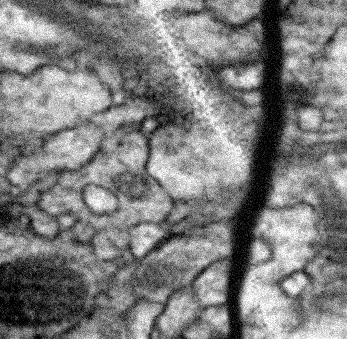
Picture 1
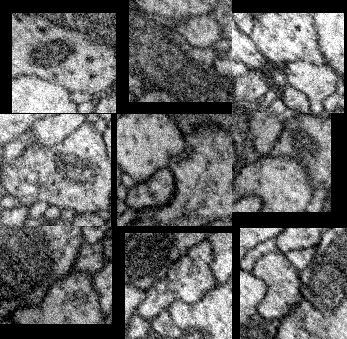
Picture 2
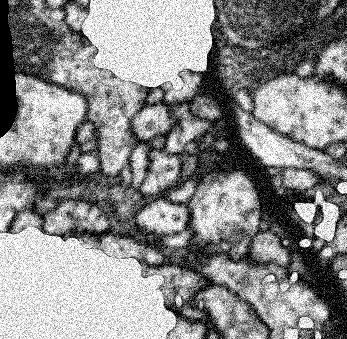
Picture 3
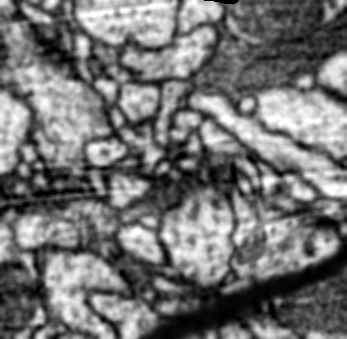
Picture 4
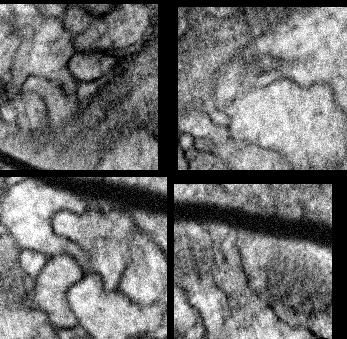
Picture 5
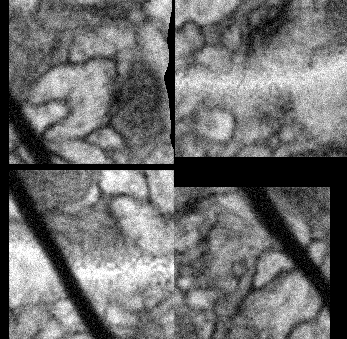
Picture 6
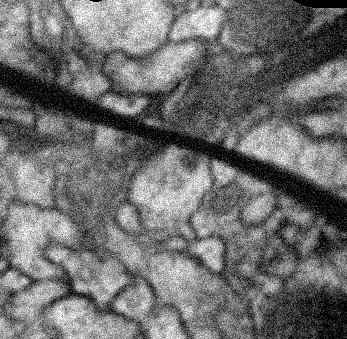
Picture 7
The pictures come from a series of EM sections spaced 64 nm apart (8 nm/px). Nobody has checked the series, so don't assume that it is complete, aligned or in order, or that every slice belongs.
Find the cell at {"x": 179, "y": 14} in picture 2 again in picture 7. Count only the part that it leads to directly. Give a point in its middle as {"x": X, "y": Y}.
{"x": 156, "y": 74}

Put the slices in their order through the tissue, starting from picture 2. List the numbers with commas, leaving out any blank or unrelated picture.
2, 5, 1, 7, 6, 4, 3

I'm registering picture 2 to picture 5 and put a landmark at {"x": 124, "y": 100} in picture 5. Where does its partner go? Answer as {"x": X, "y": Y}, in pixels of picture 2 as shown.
{"x": 166, "y": 68}

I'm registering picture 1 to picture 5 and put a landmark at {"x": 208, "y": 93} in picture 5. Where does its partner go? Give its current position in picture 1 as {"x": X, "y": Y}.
{"x": 129, "y": 77}

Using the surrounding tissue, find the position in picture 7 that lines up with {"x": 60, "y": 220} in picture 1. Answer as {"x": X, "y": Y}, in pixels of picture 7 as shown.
{"x": 293, "y": 230}

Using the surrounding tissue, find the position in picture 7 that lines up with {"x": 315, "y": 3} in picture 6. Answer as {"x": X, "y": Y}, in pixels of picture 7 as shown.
{"x": 0, "y": 28}

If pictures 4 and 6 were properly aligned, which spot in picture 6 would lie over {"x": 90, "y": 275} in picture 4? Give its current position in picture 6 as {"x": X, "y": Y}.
{"x": 60, "y": 88}

